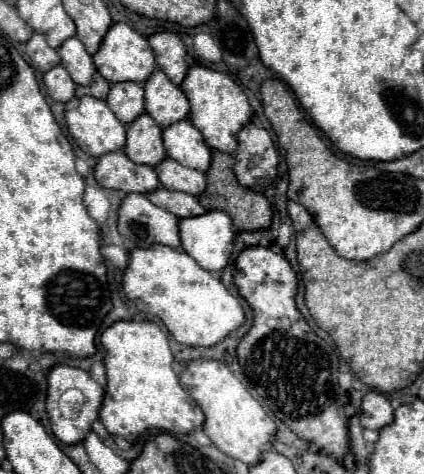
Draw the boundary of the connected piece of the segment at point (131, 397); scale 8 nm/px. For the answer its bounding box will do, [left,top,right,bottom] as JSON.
[101,322,205,444]

